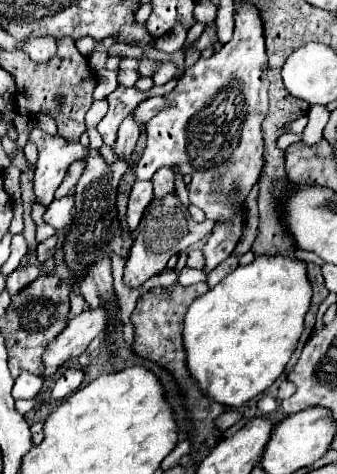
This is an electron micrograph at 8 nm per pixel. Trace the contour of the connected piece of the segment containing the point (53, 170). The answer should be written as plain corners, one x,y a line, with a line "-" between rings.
38,127
32,129
30,141
36,143
40,153
34,171
34,193
44,205
52,203
54,191
62,183
70,163
84,159
90,150
98,151
103,145
102,137
96,128
87,130
87,133
89,146
86,148
80,143
68,143
60,135
48,135

